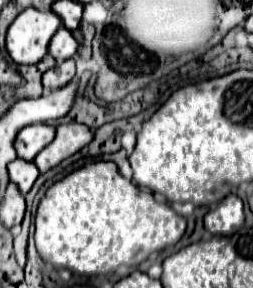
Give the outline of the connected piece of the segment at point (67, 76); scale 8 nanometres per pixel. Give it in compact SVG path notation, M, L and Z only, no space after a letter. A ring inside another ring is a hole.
M63 60L61 64L57 64L55 68L47 70L43 74L43 86L47 88L63 88L65 84L69 84L75 78L75 60Z

